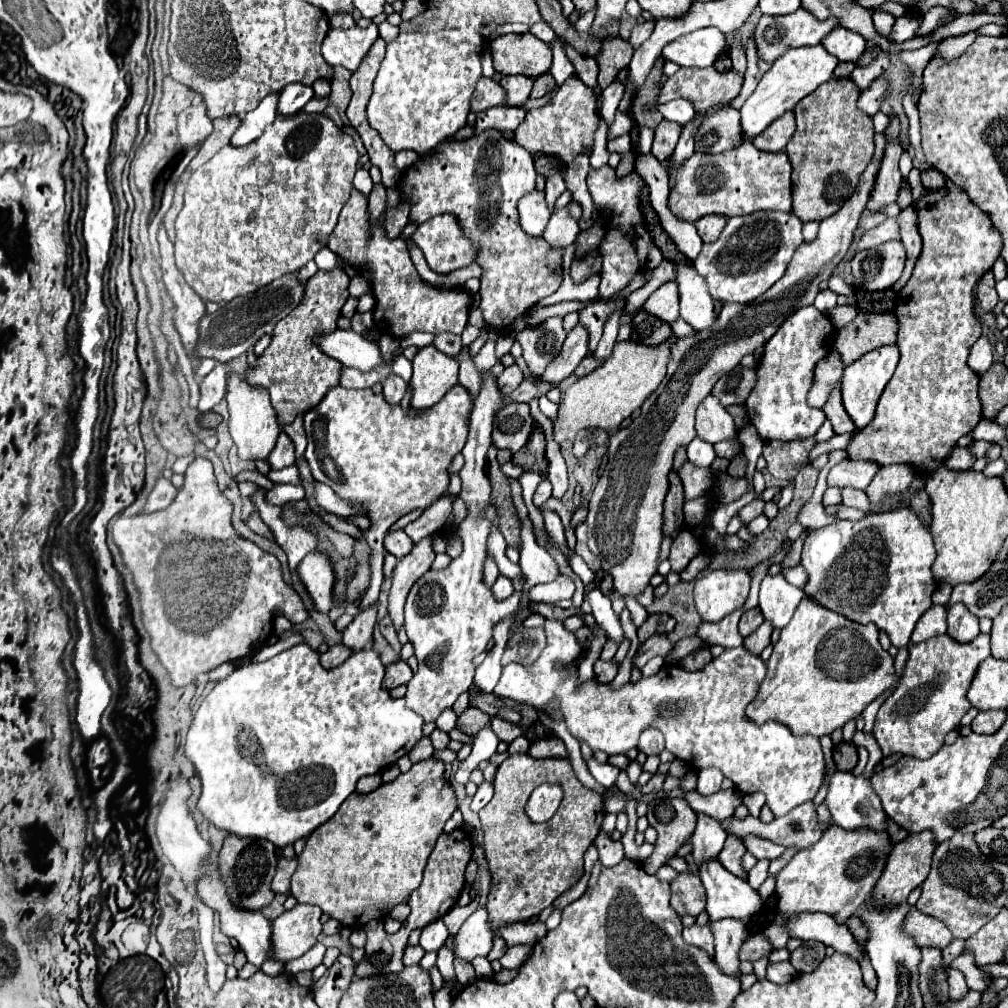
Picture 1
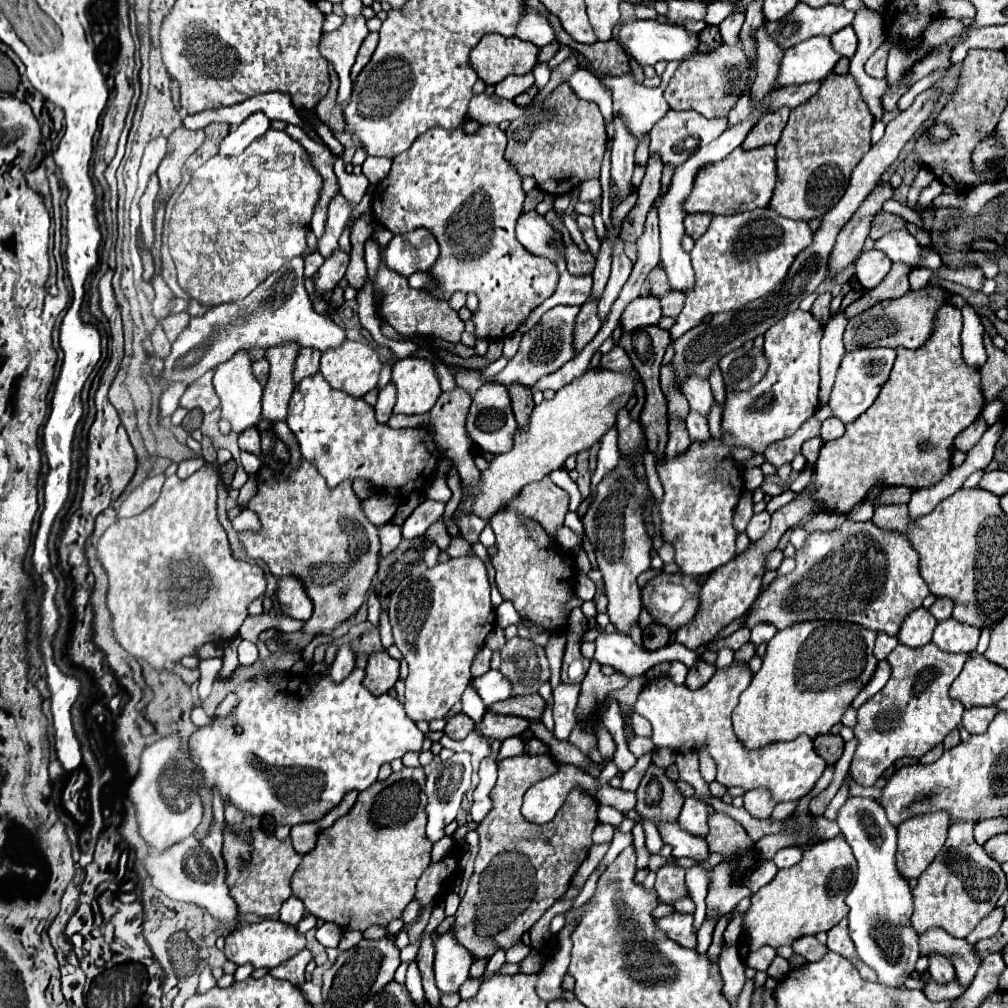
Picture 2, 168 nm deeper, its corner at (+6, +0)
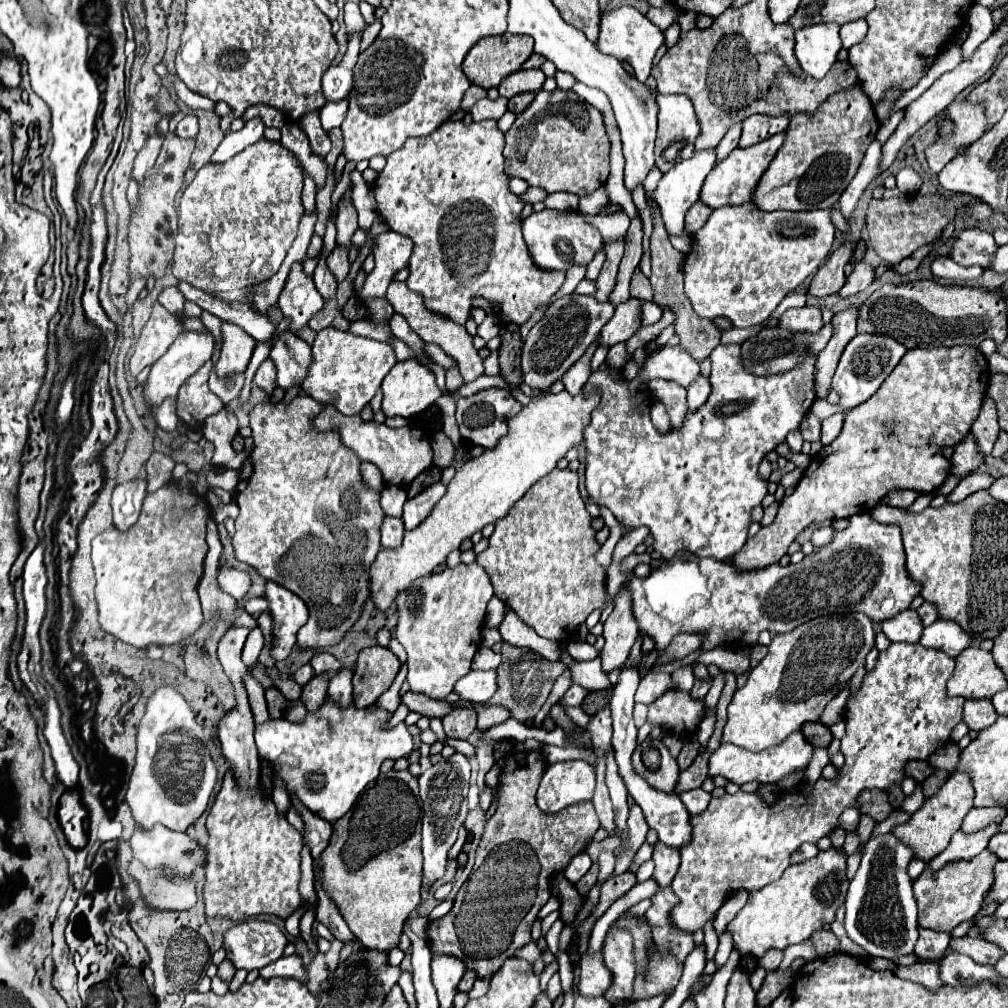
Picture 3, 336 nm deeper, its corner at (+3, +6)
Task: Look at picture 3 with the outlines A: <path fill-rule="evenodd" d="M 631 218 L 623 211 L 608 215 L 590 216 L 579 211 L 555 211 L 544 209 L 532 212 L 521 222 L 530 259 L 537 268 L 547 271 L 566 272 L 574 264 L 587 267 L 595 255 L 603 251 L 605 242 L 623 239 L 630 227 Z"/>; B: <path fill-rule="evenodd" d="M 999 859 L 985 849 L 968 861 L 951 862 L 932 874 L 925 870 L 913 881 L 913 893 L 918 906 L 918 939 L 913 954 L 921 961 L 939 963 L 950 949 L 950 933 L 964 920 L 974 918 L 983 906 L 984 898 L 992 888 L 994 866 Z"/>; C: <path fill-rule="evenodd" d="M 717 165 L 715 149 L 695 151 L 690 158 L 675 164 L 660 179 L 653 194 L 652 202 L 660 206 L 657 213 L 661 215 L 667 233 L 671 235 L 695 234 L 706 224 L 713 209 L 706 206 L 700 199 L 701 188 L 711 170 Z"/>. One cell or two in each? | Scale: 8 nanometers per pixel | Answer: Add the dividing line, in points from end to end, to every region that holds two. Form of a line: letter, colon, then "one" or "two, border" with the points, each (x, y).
A: two, border (581, 213), (596, 228), (605, 241)
B: two, border (919, 926), (934, 929), (949, 933)
C: two, border (698, 201), (684, 214), (683, 230), (685, 232)

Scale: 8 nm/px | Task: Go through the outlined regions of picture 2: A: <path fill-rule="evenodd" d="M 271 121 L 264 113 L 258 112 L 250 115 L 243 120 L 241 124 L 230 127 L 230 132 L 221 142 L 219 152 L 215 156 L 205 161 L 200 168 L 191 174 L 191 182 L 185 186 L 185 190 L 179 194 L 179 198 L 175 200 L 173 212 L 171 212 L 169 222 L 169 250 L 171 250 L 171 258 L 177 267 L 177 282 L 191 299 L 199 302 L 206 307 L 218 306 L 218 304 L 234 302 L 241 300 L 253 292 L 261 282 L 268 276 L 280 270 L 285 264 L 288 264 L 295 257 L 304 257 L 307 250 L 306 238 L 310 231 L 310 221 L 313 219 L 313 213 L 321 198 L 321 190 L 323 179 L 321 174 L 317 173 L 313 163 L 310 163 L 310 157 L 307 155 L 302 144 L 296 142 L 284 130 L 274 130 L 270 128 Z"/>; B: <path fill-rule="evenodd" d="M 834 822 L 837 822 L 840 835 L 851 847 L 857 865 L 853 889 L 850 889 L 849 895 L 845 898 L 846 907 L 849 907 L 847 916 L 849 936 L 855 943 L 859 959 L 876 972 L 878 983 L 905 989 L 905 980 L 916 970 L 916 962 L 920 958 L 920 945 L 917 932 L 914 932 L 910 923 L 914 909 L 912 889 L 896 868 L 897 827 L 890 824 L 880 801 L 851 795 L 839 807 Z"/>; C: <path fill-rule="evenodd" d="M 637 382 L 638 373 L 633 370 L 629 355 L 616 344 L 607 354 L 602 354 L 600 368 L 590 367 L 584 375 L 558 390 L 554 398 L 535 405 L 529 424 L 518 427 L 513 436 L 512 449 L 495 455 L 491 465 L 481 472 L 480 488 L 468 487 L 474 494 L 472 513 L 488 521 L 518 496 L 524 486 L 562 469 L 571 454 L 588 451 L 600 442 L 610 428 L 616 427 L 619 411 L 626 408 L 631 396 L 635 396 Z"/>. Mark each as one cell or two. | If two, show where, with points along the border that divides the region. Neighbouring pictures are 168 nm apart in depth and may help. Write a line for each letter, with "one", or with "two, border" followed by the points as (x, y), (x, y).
A: two, border (269, 126), (240, 153), (235, 155), (218, 153)
B: one
C: two, border (600, 367), (607, 367), (616, 371), (632, 370)

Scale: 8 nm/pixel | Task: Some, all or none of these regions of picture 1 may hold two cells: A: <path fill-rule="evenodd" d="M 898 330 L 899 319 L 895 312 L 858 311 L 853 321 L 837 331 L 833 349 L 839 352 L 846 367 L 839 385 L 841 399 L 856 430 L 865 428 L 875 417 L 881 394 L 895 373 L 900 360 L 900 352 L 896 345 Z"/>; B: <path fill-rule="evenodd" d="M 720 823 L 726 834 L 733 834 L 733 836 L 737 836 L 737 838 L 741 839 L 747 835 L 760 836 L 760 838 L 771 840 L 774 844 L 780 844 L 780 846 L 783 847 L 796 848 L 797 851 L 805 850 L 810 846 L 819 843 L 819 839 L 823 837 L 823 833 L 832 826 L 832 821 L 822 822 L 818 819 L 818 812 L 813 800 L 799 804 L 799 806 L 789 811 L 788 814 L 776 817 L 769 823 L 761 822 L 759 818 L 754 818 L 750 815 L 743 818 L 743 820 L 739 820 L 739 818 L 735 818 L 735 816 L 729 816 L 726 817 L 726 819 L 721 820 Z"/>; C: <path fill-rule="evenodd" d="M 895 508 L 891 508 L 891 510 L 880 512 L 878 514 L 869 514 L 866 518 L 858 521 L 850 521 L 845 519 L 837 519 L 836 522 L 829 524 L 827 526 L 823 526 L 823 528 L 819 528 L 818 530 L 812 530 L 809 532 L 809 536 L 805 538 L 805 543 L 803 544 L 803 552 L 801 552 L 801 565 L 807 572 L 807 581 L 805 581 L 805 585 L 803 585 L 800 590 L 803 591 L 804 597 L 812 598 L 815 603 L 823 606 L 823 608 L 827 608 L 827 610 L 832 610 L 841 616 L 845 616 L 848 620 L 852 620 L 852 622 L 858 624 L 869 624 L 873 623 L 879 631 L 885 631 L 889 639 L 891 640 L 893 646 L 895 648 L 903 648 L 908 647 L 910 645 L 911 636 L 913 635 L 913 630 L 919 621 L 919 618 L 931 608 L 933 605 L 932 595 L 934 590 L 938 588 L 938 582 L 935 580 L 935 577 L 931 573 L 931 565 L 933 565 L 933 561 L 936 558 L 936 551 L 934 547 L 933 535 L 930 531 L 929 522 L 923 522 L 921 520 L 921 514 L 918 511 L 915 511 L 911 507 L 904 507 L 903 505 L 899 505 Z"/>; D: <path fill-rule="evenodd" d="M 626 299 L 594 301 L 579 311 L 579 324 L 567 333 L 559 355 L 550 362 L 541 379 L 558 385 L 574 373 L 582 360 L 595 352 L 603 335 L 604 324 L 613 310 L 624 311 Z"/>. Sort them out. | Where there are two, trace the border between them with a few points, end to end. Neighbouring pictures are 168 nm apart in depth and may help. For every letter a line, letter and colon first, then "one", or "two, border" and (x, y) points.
A: two, border (895, 345), (880, 345), (875, 349), (867, 351), (845, 366)
B: one
C: one
D: two, border (579, 323), (588, 332), (588, 348), (590, 353)

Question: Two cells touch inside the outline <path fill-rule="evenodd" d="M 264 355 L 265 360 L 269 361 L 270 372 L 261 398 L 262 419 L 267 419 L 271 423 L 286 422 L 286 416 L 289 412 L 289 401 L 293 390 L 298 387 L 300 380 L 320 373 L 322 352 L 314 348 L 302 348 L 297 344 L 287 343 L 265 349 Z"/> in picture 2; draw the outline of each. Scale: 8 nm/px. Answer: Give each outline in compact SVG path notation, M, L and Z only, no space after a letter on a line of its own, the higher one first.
M287 343L265 349L264 357L269 361L270 372L261 398L262 419L271 423L286 422L290 397L295 389L292 377L293 363L299 348L297 344Z
M299 348L292 372L295 388L298 387L300 380L320 373L321 357L322 352L314 348Z

